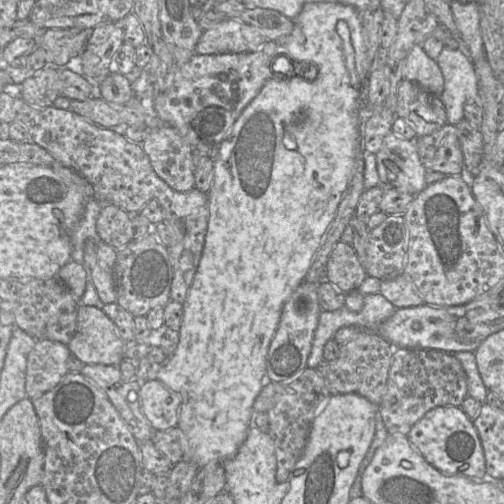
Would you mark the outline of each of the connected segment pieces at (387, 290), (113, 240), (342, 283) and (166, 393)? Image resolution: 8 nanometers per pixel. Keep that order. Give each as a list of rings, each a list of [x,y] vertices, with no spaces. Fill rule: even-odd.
[[[405,273],[381,280],[379,293],[396,309],[424,304],[416,285]]]
[[[103,204],[96,221],[101,242],[120,250],[132,240],[131,214],[112,204]]]
[[[339,241],[328,259],[326,280],[347,294],[357,291],[366,277],[352,245]]]
[[[142,381],[141,410],[155,431],[170,430],[178,426],[180,404],[180,395],[161,381]]]

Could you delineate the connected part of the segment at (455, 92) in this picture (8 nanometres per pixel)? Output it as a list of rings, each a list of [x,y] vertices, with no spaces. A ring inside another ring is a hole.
[[[443,48],[435,60],[444,78],[441,99],[448,124],[457,125],[463,118],[467,101],[478,101],[477,75],[472,60],[458,49]]]

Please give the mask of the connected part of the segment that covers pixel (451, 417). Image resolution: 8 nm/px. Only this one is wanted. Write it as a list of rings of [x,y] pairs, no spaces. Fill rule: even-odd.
[[[440,406],[429,410],[412,426],[407,438],[420,455],[440,472],[473,480],[488,479],[478,432],[473,421],[460,407]]]

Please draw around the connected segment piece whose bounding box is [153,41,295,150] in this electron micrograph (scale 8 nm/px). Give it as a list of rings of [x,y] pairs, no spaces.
[[[267,41],[254,52],[195,54],[177,68],[173,83],[153,100],[153,111],[177,130],[193,149],[211,150],[220,146],[245,107],[272,77],[283,77],[295,67],[283,44]]]

